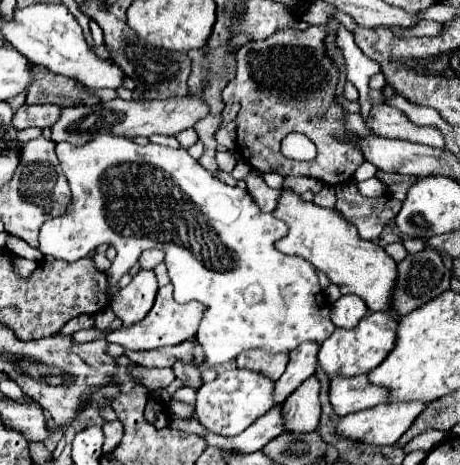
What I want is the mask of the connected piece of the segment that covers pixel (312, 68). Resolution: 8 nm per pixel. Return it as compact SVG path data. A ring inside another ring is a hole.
M309 27L307 31L287 29L281 33L275 33L269 39L263 41L251 41L237 53L237 75L227 83L223 89L223 101L225 103L239 103L241 109L237 113L237 147L241 157L257 171L277 171L283 177L295 175L295 177L315 177L321 179L327 185L339 185L353 179L355 169L363 163L363 153L355 149L355 133L351 133L345 127L345 115L349 115L339 103L337 103L337 81L339 81L339 69L333 63L333 59L327 55L325 49L325 37L327 27ZM299 131L307 135L317 145L317 157L313 161L293 161L281 155L279 143L285 135ZM335 133L347 133L347 141L339 141Z

